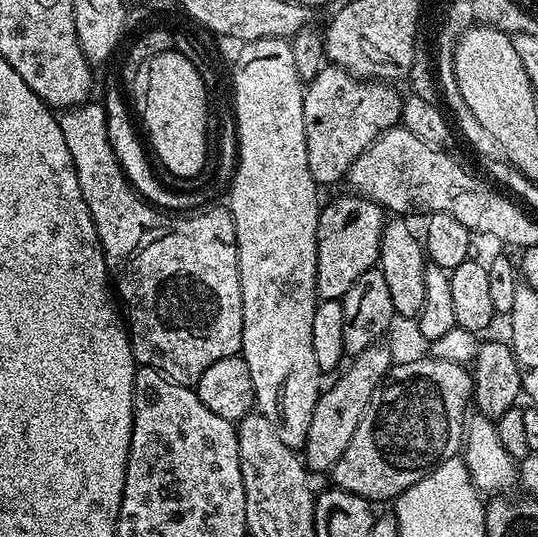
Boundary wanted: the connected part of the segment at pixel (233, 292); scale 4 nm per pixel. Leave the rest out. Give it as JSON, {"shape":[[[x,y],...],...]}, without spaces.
{"shape":[[[89,101],[80,104],[78,107],[69,107],[59,116],[59,120],[62,137],[66,137],[66,149],[70,149],[70,157],[74,161],[74,169],[78,173],[78,185],[82,189],[86,209],[90,209],[100,244],[104,250],[104,260],[108,266],[111,282],[114,284],[115,294],[121,304],[124,302],[128,306],[126,323],[130,328],[132,352],[137,364],[141,367],[153,367],[155,371],[159,371],[161,375],[165,375],[174,383],[195,388],[197,381],[202,377],[202,373],[206,373],[206,369],[210,369],[210,365],[214,365],[214,361],[222,361],[222,357],[239,355],[242,345],[242,329],[244,328],[242,321],[242,285],[240,284],[238,249],[236,248],[236,230],[234,229],[231,211],[228,210],[227,206],[220,205],[220,207],[210,208],[209,211],[200,209],[195,213],[169,213],[167,210],[157,209],[149,203],[124,175],[122,165],[110,145],[110,133],[106,129],[106,113],[99,102]]]}

